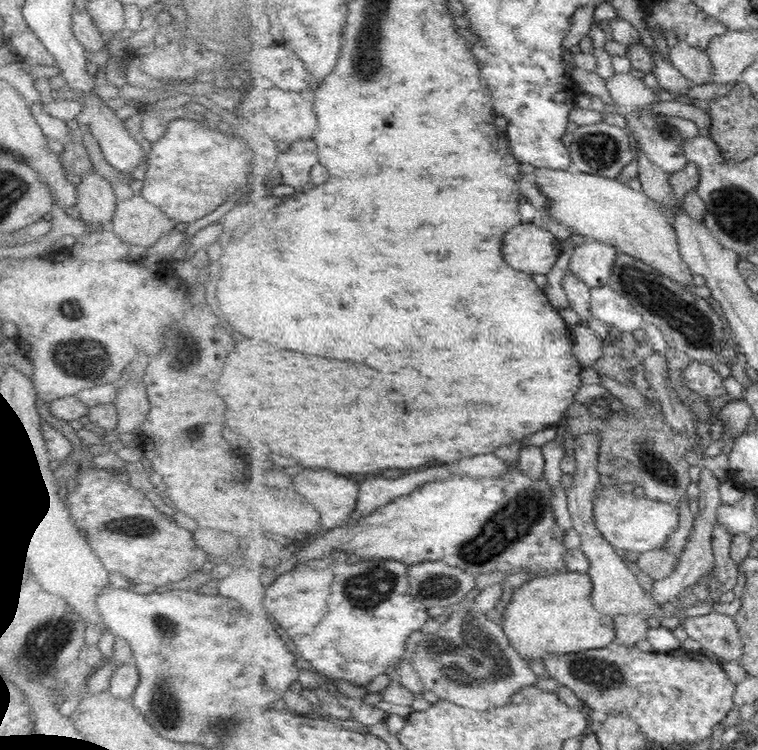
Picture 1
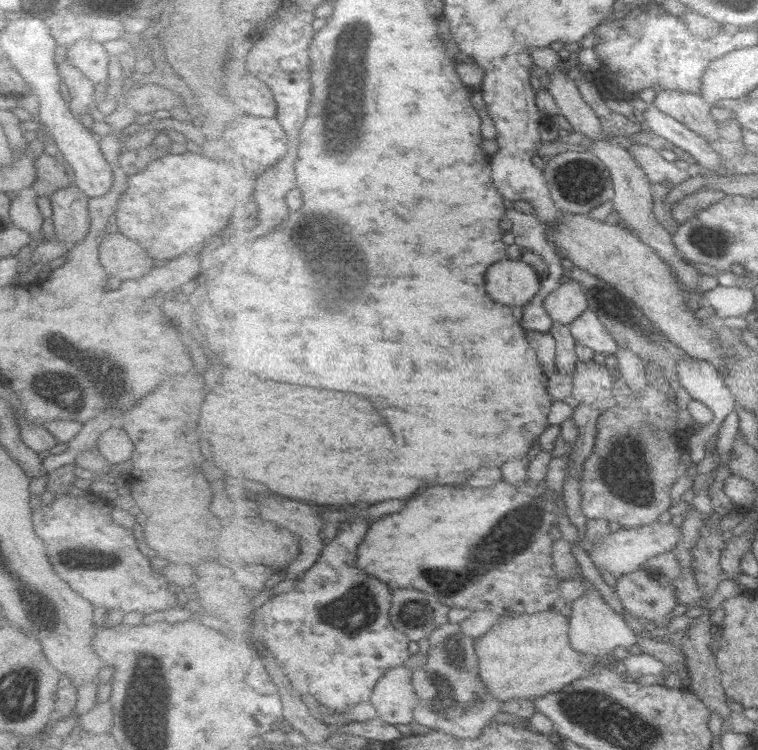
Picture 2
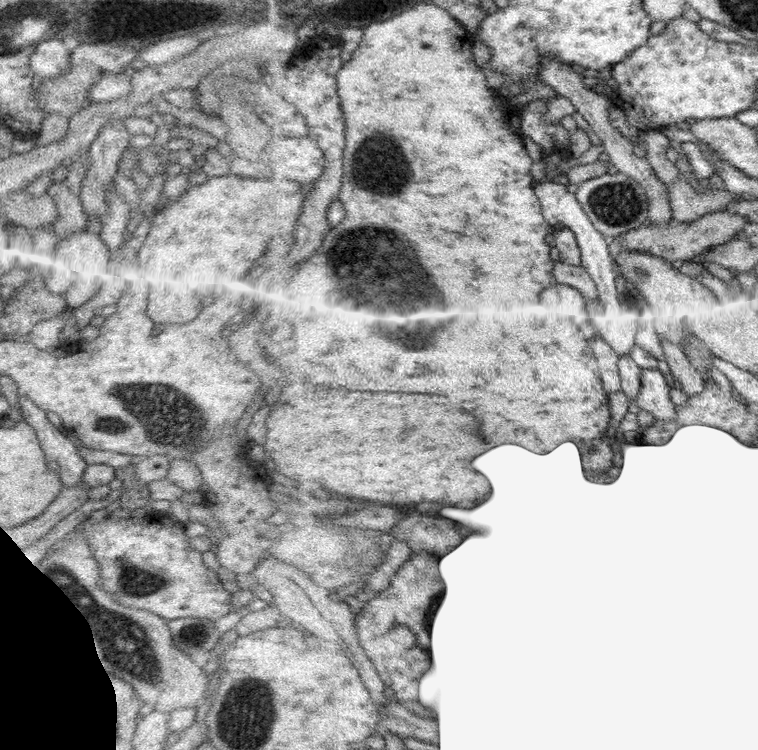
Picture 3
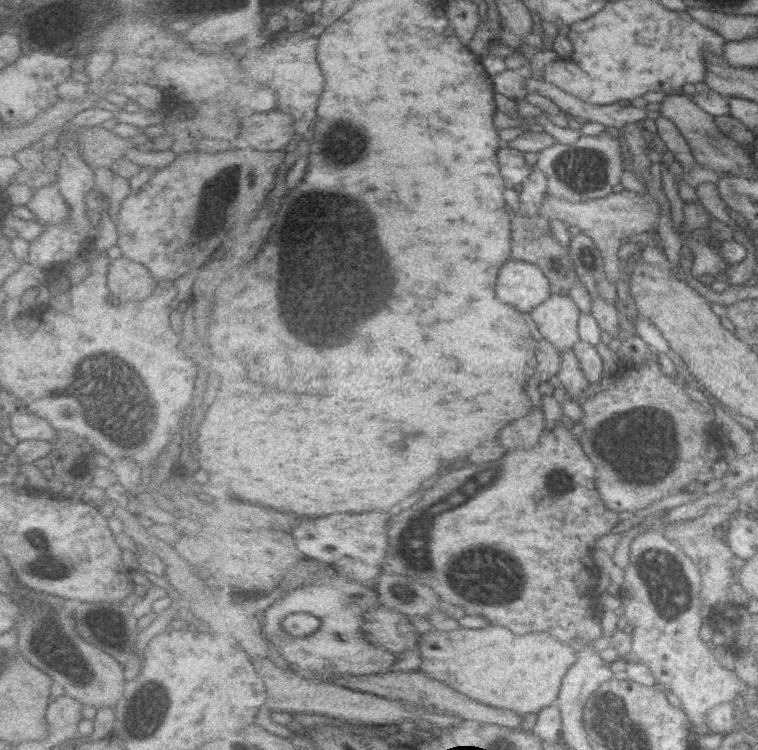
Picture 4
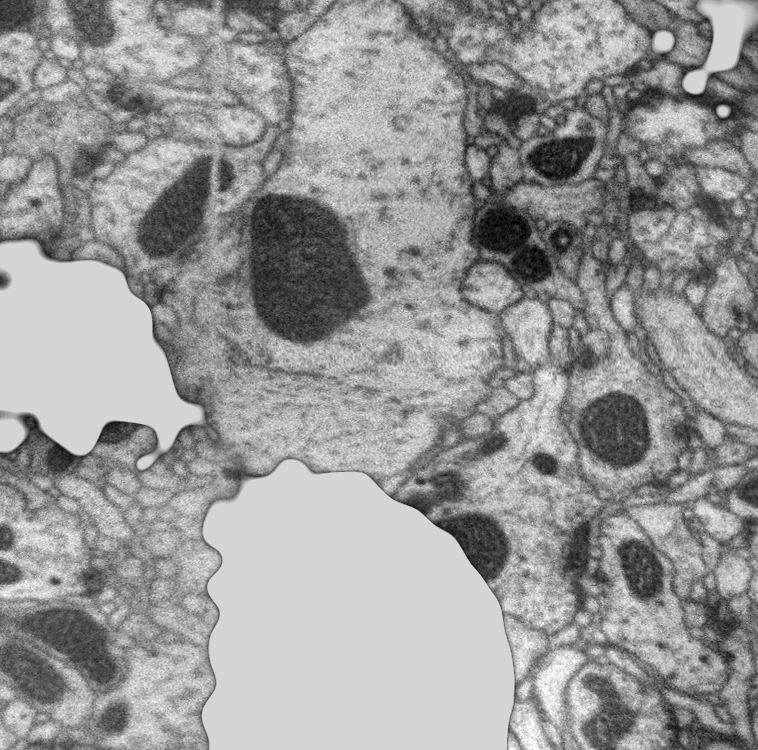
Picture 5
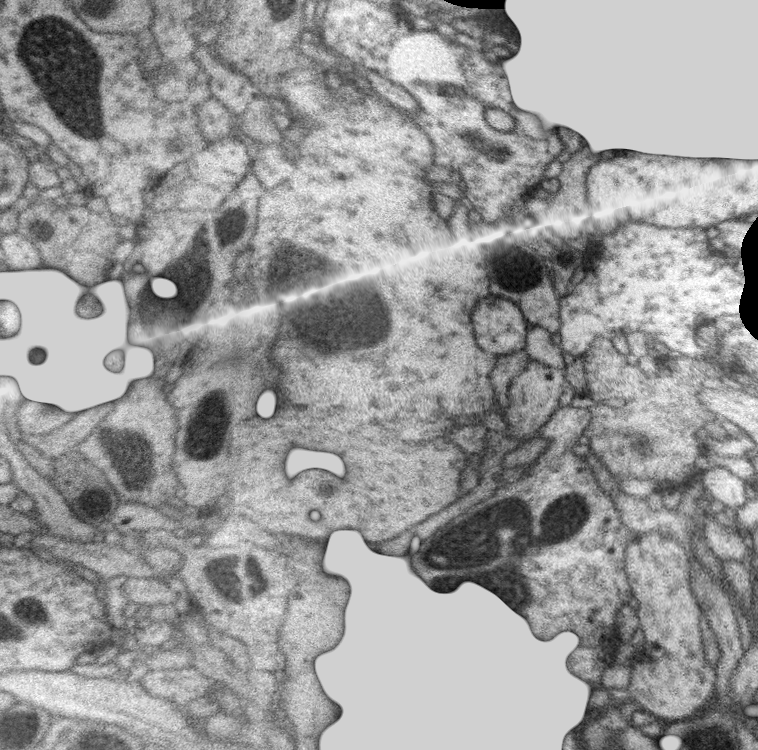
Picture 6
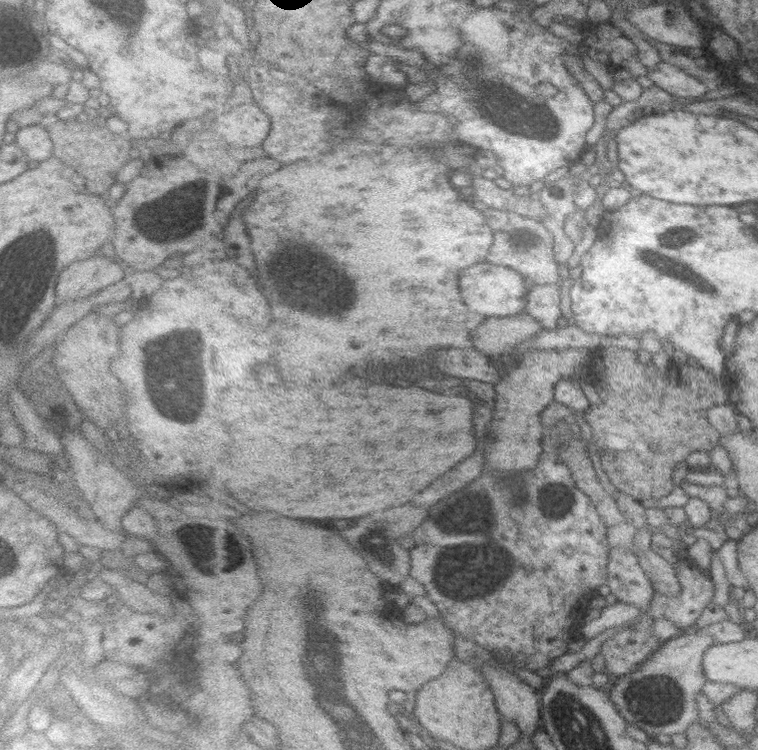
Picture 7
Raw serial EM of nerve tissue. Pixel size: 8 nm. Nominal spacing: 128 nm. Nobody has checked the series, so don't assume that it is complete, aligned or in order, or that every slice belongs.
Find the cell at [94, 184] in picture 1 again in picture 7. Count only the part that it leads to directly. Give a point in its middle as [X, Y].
[32, 140]

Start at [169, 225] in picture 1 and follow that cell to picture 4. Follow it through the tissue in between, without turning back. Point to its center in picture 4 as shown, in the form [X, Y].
[127, 281]

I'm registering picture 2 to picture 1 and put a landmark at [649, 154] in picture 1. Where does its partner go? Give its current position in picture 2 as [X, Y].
[629, 184]

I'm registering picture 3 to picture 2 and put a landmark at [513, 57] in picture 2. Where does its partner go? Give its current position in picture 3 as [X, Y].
[546, 87]

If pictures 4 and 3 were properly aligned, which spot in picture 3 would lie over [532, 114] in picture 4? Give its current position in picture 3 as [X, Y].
[569, 149]

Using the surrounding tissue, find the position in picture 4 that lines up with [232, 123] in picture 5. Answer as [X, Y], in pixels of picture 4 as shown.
[263, 124]

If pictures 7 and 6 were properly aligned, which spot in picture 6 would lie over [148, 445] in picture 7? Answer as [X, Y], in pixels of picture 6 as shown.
[175, 492]

